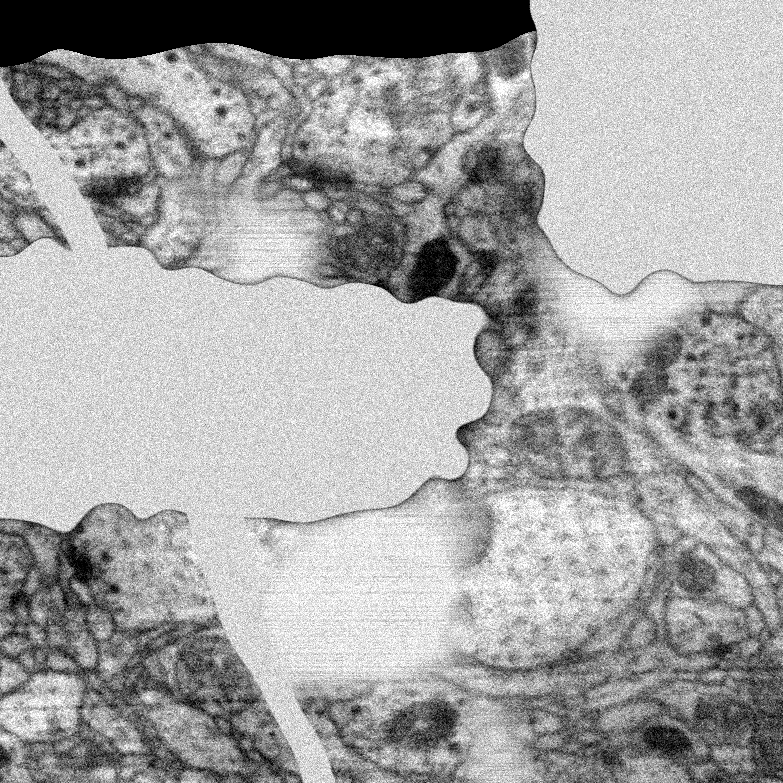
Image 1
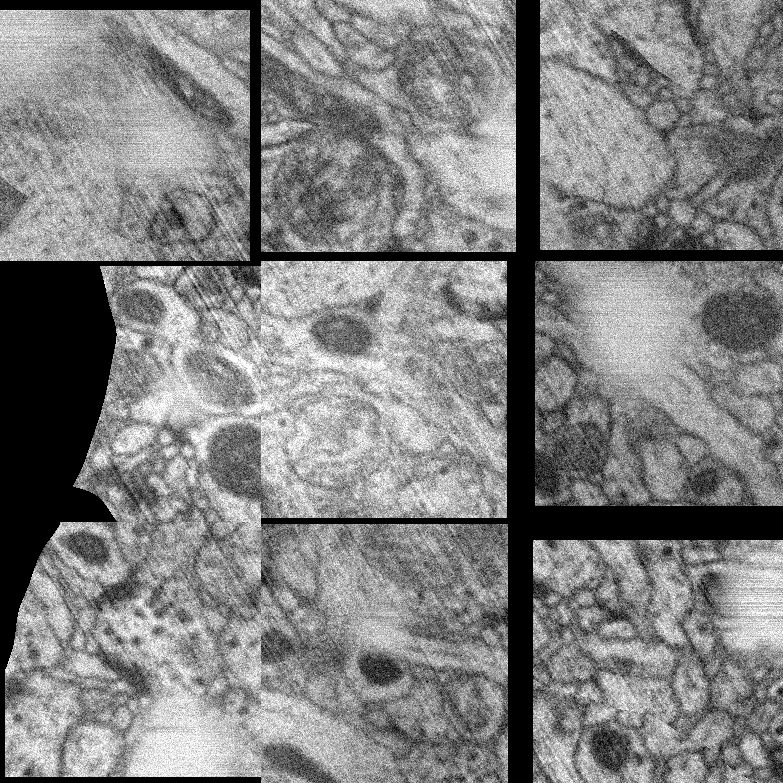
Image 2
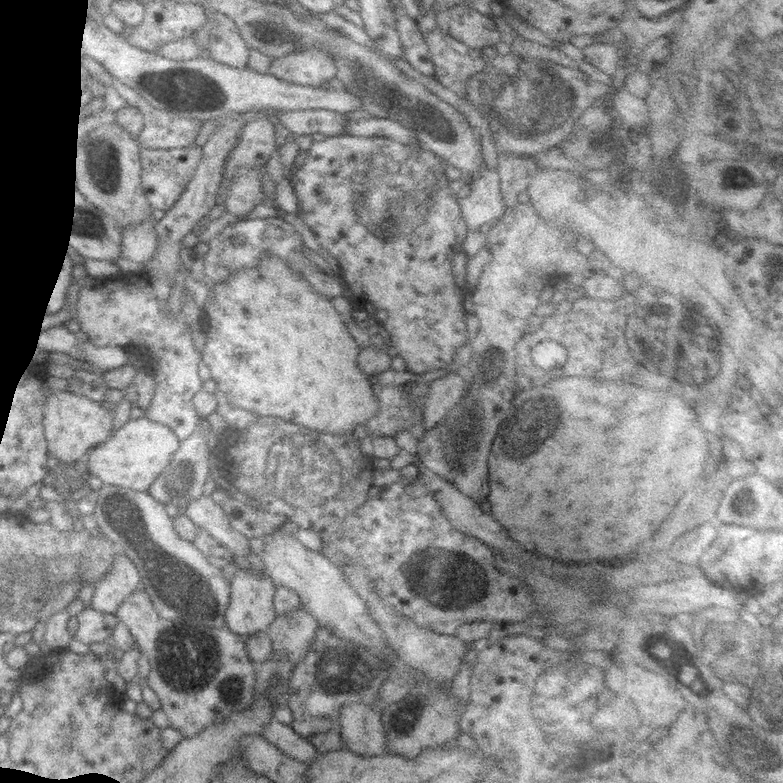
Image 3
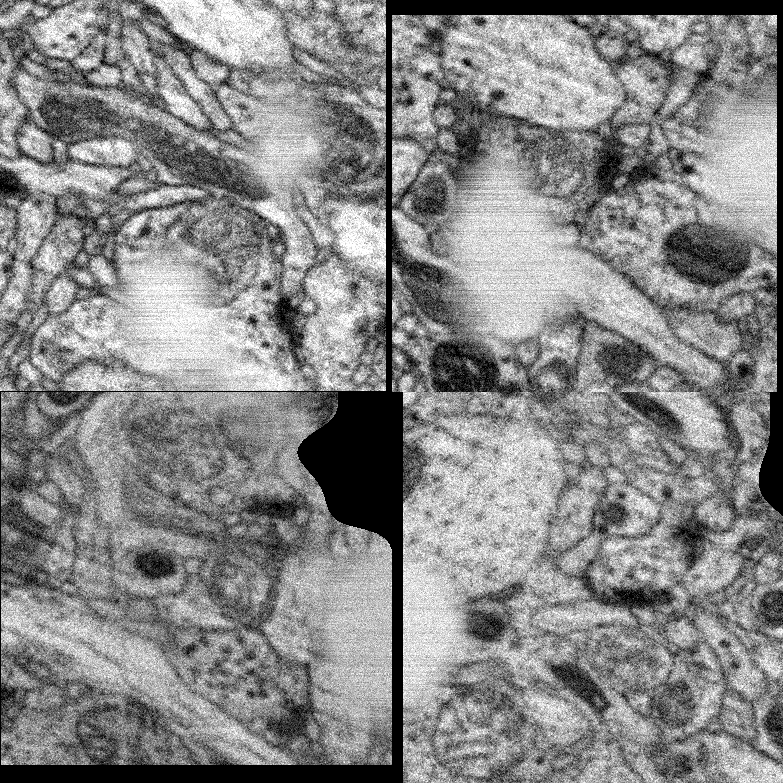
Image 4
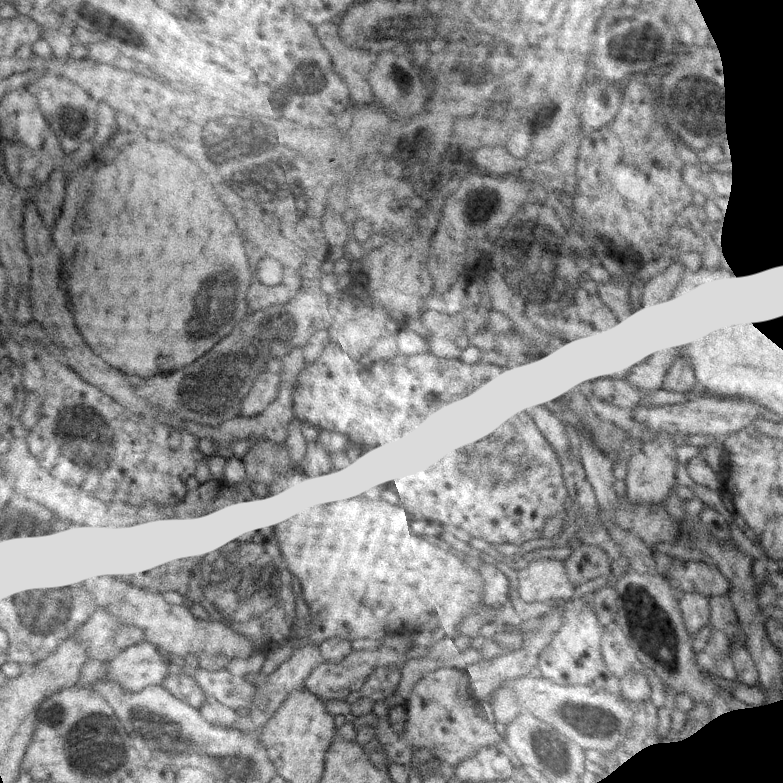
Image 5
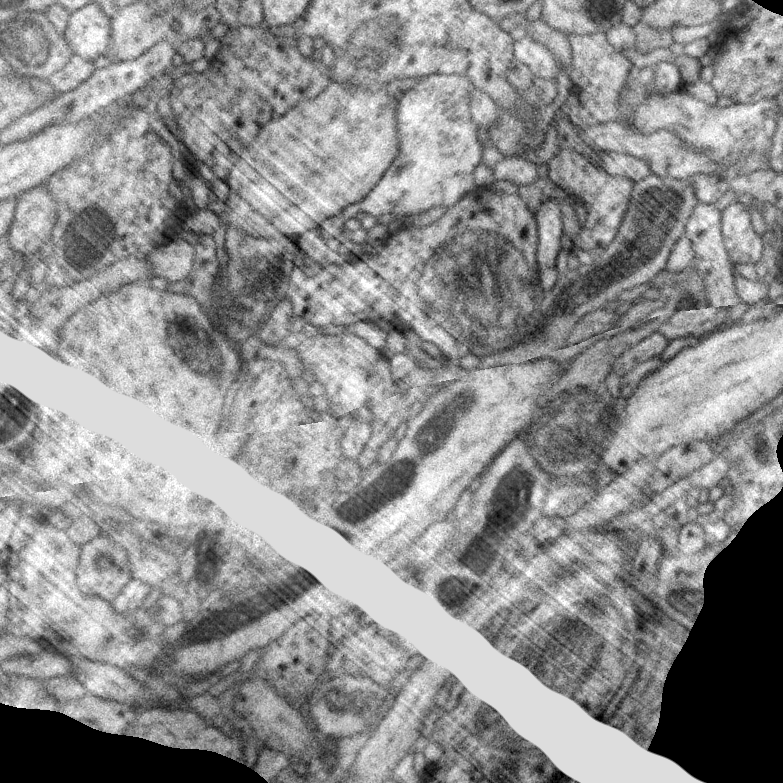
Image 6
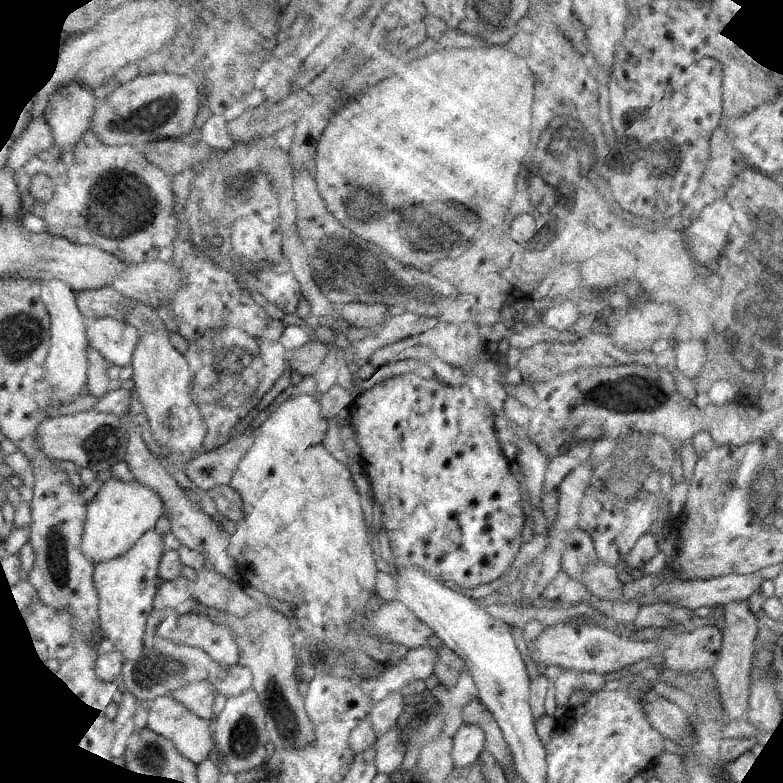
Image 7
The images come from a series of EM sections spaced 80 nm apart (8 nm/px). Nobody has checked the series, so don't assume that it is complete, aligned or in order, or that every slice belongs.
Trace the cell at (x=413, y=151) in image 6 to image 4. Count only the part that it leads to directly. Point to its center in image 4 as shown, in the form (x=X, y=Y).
(x=96, y=328)

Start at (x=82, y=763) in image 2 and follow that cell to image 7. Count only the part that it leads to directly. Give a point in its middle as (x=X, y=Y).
(x=126, y=585)

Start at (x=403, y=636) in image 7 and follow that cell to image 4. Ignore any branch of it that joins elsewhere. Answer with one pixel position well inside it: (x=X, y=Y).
(x=60, y=296)

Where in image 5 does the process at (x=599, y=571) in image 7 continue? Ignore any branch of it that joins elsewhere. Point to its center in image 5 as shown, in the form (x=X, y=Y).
(x=649, y=374)

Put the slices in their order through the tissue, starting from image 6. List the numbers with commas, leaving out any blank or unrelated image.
6, 2, 4, 3, 5, 1, 7

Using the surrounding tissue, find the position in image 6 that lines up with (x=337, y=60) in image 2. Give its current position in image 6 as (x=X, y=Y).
(x=629, y=332)

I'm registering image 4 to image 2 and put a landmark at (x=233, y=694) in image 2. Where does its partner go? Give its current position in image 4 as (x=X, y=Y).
(x=463, y=100)

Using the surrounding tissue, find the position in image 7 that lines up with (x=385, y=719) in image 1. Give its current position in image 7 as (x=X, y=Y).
(x=230, y=221)

